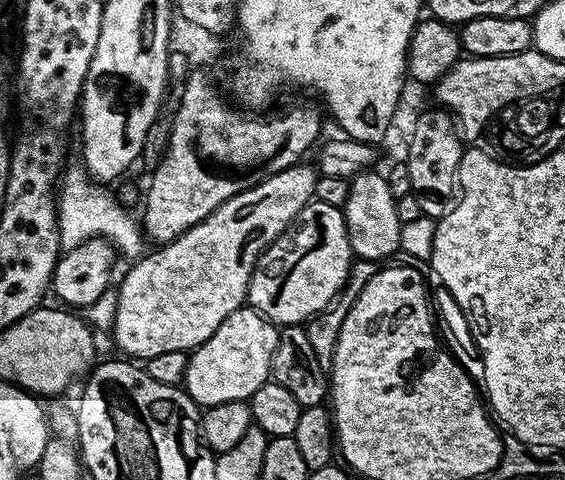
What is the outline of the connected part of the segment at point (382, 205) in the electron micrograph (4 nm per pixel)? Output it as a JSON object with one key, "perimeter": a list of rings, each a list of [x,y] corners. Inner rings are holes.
{"perimeter":[[[364,172],[350,179],[351,187],[347,202],[341,208],[343,219],[347,221],[347,235],[351,253],[364,262],[382,263],[391,253],[399,250],[403,223],[397,216],[397,199],[390,192],[390,186],[382,173]]]}

